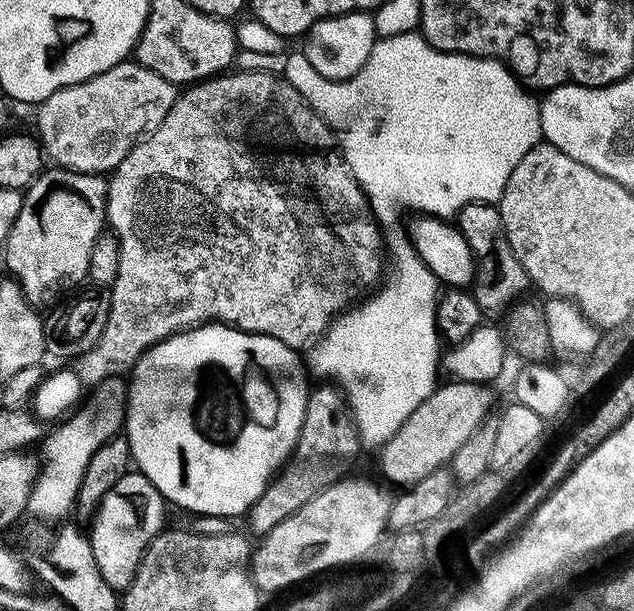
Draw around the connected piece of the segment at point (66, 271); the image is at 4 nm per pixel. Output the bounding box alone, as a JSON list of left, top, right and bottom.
[3,167,108,310]

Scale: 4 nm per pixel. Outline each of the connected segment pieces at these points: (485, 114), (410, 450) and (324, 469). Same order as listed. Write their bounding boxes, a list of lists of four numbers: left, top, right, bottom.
[[282,32,541,226],[379,379,492,486],[246,386,362,534]]

